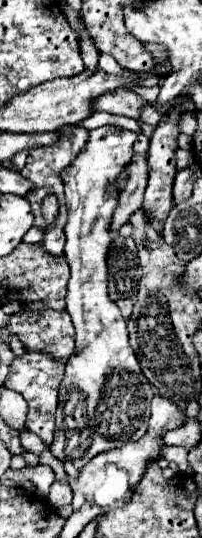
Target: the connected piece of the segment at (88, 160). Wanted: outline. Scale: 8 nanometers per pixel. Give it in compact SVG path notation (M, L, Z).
M112 125L94 129L78 159L62 171L68 203L64 257L70 265L66 311L76 327L76 349L66 363L66 375L60 383L56 431L50 451L78 469L102 451L122 447L128 439L140 439L148 429L150 401L154 397L128 343L126 321L106 291L106 251L112 243L108 227L118 203L118 191L110 185L130 163L134 141L134 131Z

